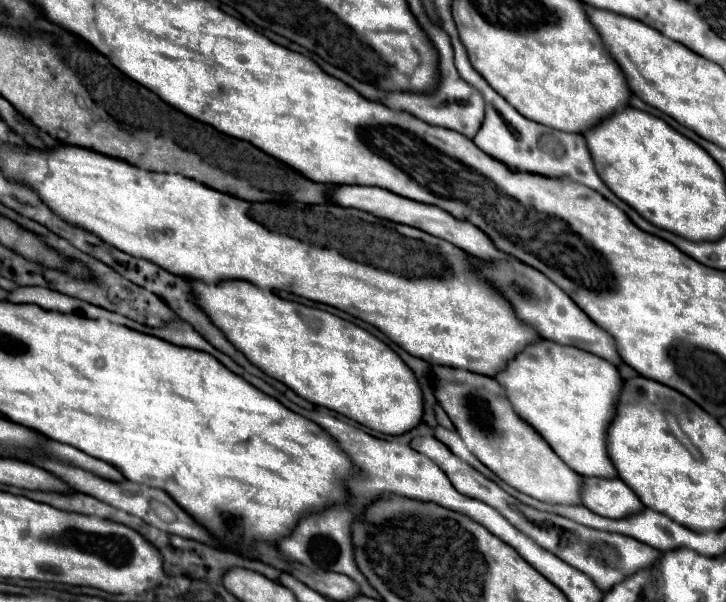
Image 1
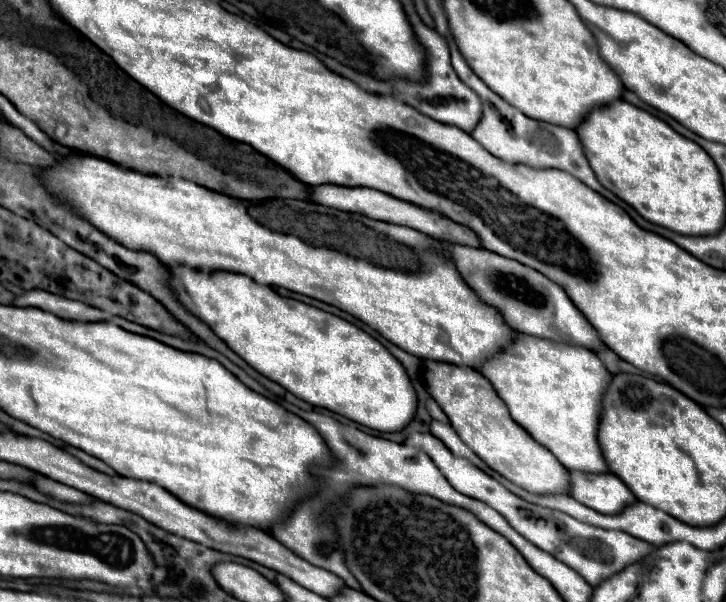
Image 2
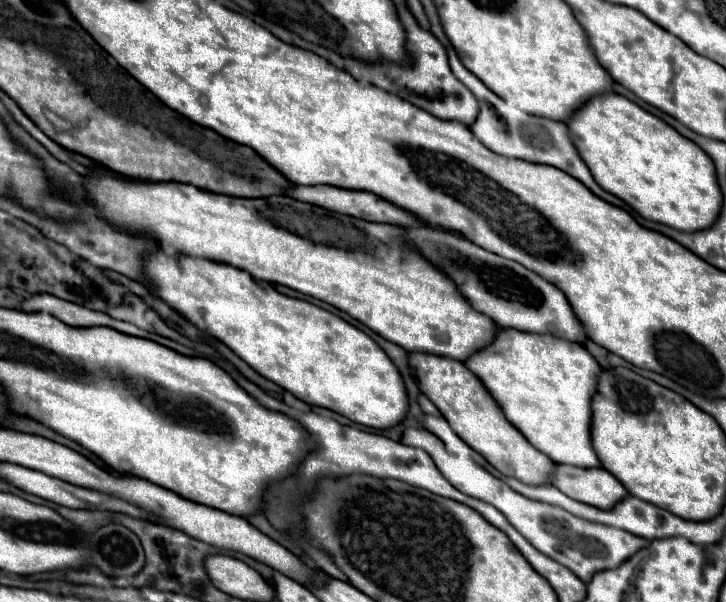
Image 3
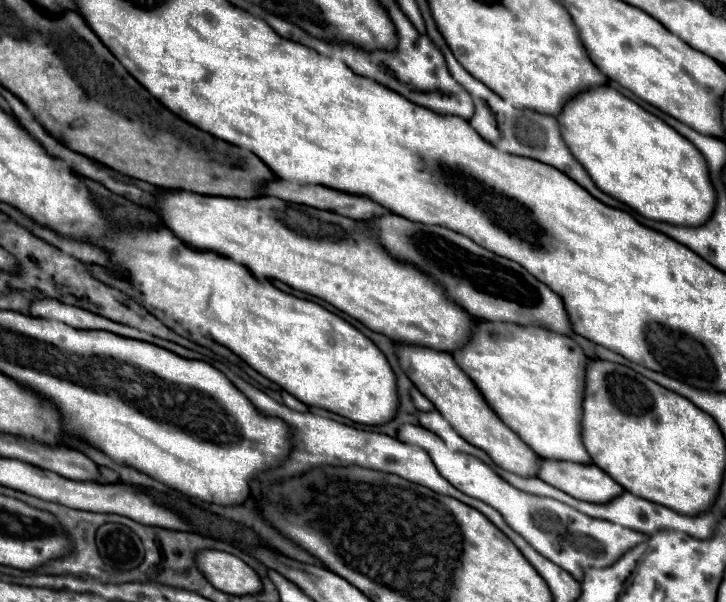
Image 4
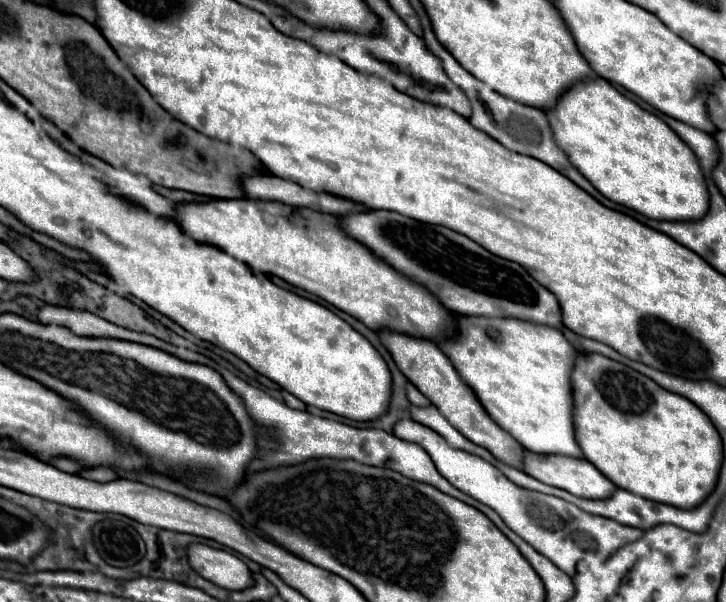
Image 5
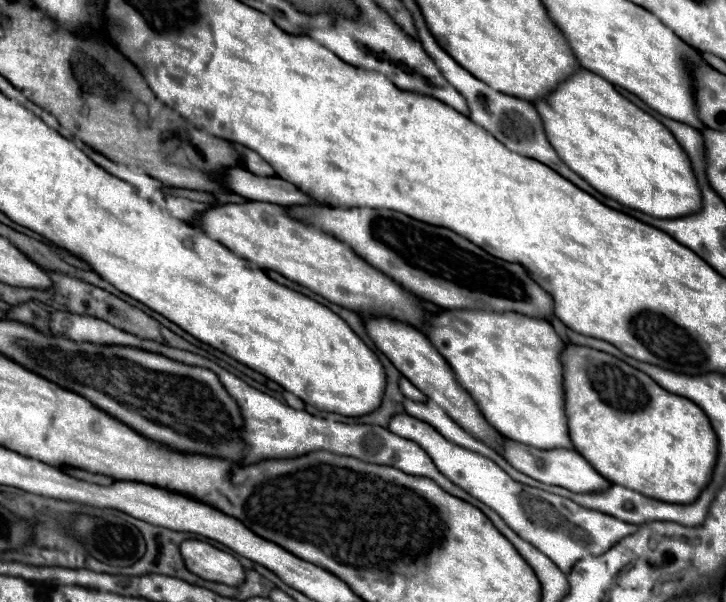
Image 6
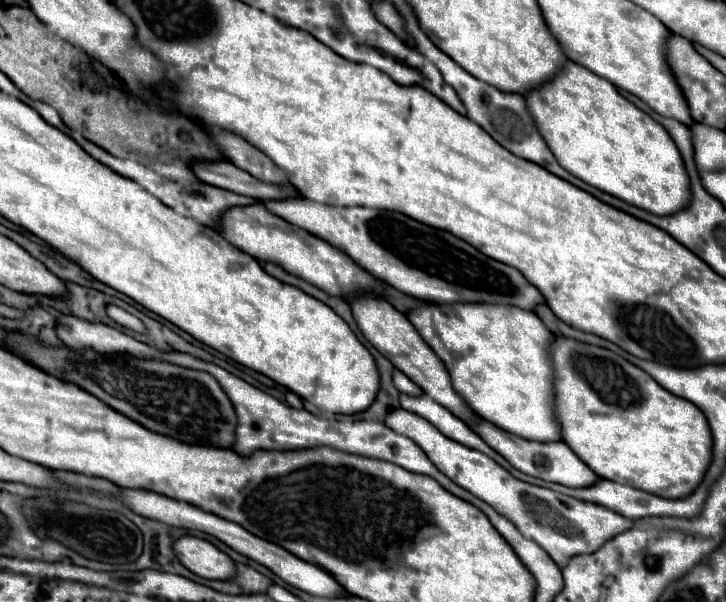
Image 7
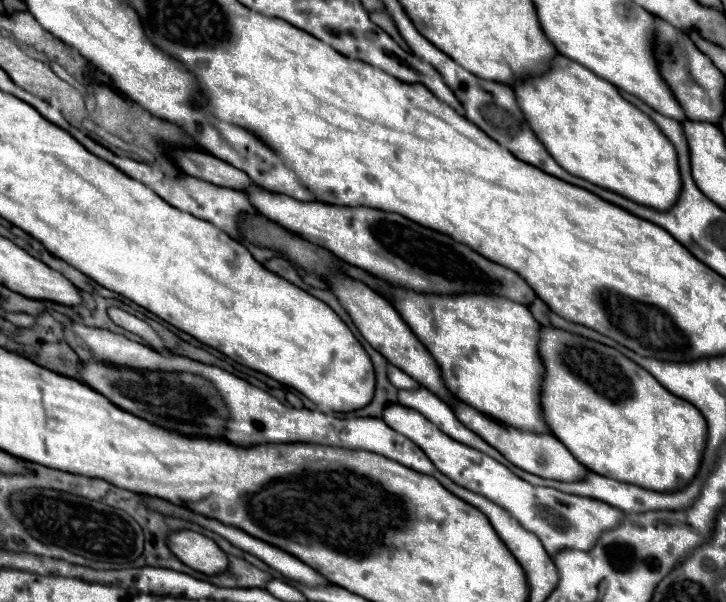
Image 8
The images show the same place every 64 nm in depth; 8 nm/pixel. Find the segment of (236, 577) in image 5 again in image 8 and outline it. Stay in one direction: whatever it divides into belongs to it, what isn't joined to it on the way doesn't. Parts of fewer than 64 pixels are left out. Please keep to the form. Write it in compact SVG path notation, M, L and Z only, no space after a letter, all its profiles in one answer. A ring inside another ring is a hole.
M178 530L166 538L166 544L178 560L202 574L214 576L216 572L224 572L224 568L228 568L226 554L216 546L214 540L204 534L192 530Z

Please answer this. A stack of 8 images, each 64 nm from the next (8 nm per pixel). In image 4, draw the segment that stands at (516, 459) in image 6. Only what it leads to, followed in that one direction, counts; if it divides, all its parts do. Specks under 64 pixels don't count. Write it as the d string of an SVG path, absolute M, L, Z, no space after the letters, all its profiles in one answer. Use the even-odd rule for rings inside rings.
M542 458L536 476L578 500L592 500L594 504L604 504L604 500L612 500L612 496L620 496L622 492L620 484L592 464Z

